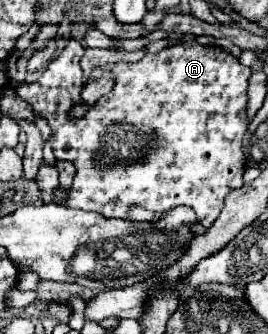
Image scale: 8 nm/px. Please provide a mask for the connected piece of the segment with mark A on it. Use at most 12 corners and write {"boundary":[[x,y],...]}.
{"boundary":[[78,40],[16,94],[76,166],[66,206],[196,210],[242,182],[252,70],[218,46],[116,62],[68,116]]}

